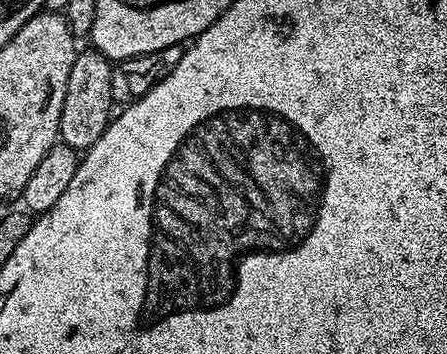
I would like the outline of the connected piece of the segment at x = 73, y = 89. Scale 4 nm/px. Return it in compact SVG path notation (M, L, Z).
M92 48L82 49L75 64L71 64L71 76L67 76L67 92L63 100L63 112L59 120L60 141L66 142L72 150L84 152L103 136L110 124L109 109L114 102L111 96L111 76L114 63L98 54Z

